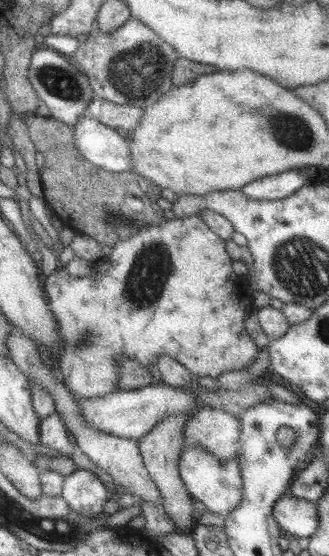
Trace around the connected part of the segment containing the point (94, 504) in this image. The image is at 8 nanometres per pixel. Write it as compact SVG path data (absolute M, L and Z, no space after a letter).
M78 469L66 476L62 495L71 509L97 517L103 512L109 491L99 477L87 469Z

